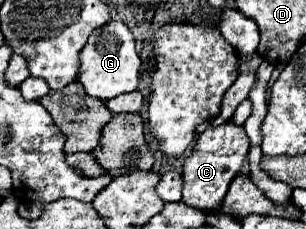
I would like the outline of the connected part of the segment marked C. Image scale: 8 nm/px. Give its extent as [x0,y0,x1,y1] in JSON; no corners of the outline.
[182,122,250,210]

